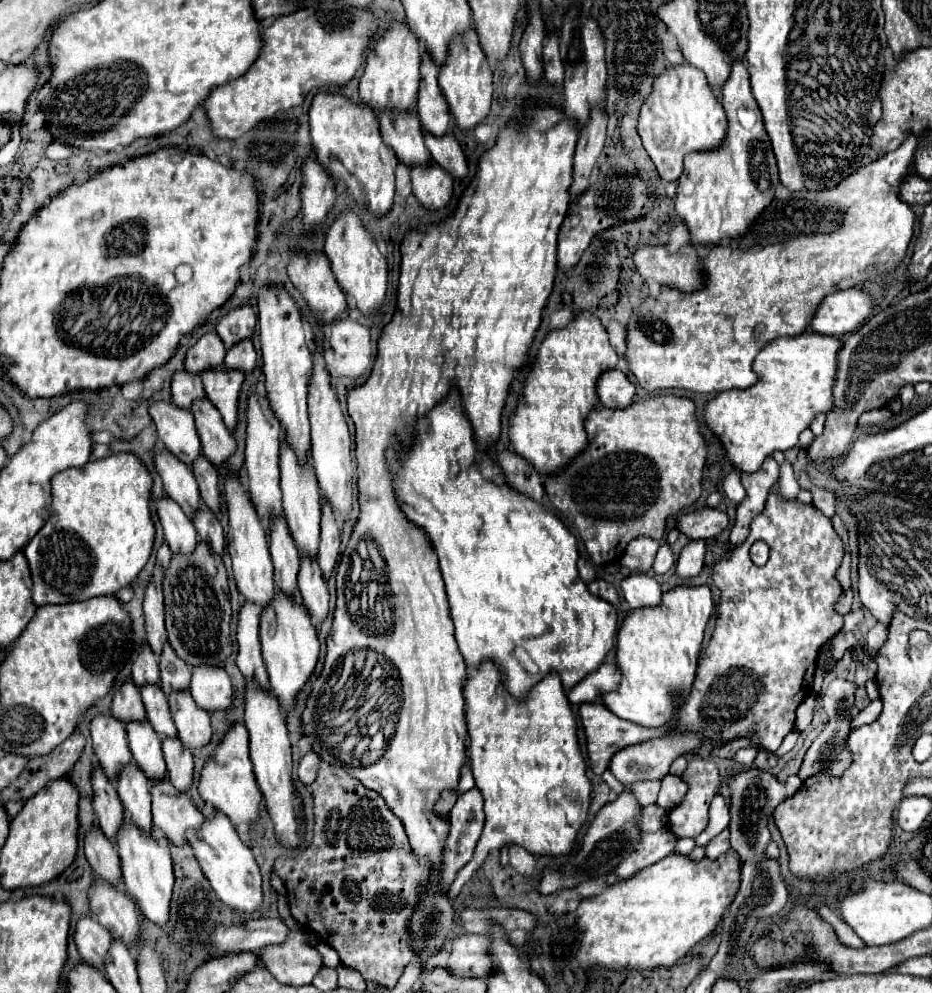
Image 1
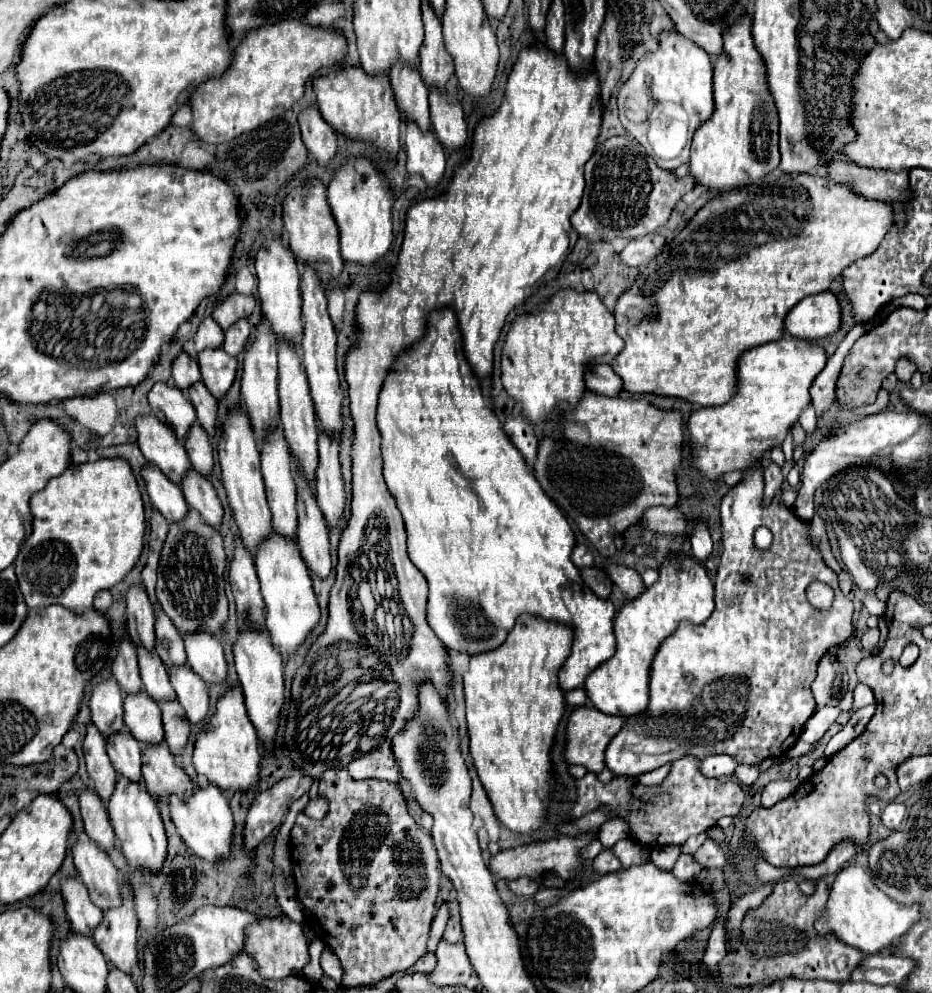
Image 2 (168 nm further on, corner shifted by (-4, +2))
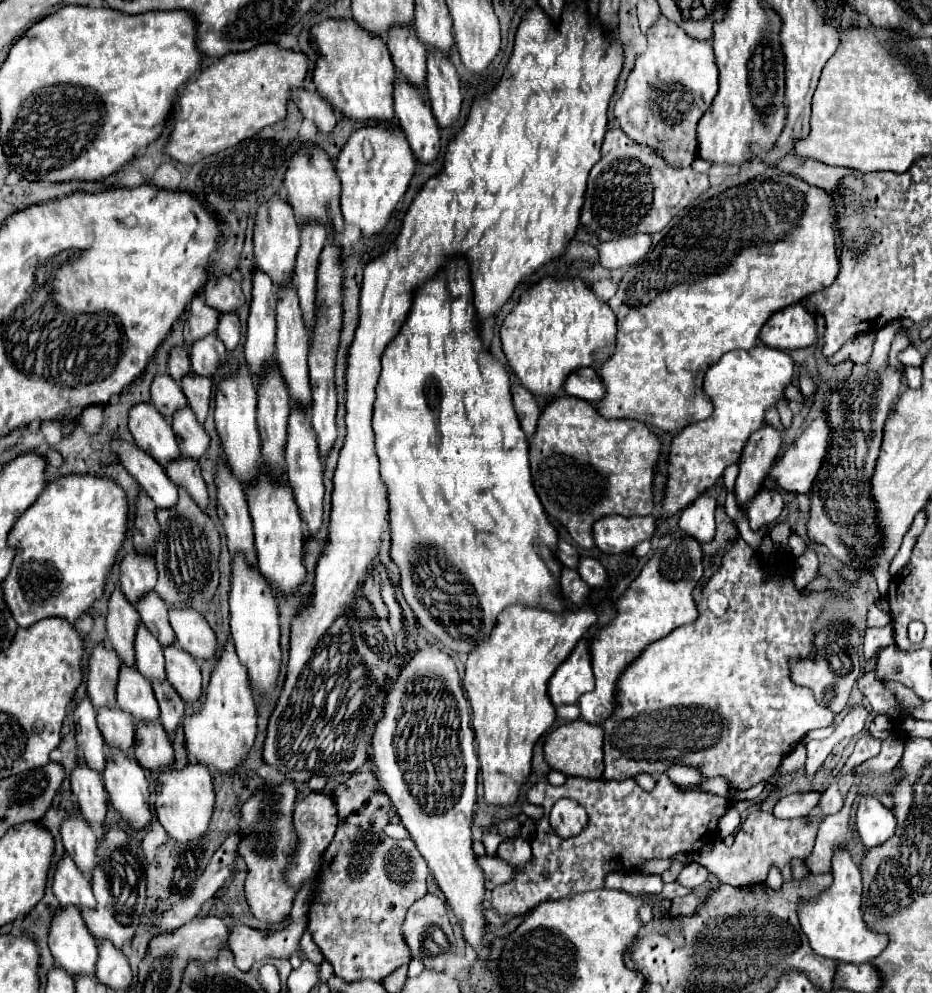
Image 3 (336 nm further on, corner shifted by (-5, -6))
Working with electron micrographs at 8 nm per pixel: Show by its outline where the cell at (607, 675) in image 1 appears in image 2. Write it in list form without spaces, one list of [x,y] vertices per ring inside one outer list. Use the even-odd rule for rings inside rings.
[[[575,689],[575,691],[565,693],[565,701],[569,707],[583,707],[587,705],[587,695],[583,689]]]

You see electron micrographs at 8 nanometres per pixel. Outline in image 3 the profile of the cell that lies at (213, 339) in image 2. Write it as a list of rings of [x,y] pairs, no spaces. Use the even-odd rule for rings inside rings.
[[[196,297],[188,305],[188,313],[190,317],[184,321],[184,343],[192,347],[194,341],[204,339],[218,329],[218,311],[212,311],[212,307],[206,307],[204,301]]]

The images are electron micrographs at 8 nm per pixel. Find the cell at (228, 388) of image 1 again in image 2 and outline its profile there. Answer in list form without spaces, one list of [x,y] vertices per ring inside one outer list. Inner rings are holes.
[[[217,347],[209,351],[201,351],[201,355],[197,355],[197,361],[201,369],[201,379],[207,385],[207,389],[213,393],[213,397],[217,399],[223,397],[235,379],[237,359],[225,355],[225,351]]]

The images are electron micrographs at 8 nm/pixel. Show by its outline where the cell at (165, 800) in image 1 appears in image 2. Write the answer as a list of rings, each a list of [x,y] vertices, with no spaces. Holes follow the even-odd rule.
[[[161,741],[157,747],[143,749],[141,769],[143,781],[149,793],[155,797],[169,797],[175,793],[181,799],[187,799],[187,795],[191,795],[193,791],[191,779],[179,767],[169,747],[165,747],[165,741]]]

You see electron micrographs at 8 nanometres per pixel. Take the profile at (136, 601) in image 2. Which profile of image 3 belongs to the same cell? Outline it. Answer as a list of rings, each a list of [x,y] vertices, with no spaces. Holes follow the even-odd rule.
[[[126,555],[120,563],[122,567],[122,593],[132,605],[138,605],[138,601],[154,591],[156,587],[156,567],[152,555]]]

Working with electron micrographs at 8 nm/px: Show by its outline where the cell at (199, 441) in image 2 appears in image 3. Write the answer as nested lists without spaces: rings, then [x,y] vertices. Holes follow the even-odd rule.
[[[186,407],[186,409],[178,411],[178,415],[174,415],[172,429],[176,433],[178,447],[184,457],[198,461],[206,455],[206,451],[210,447],[210,437],[204,431],[204,427],[194,419],[194,413],[190,411],[190,407]]]

